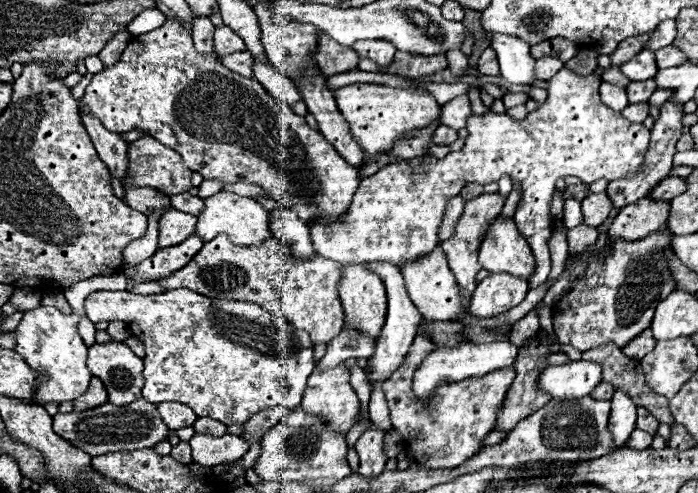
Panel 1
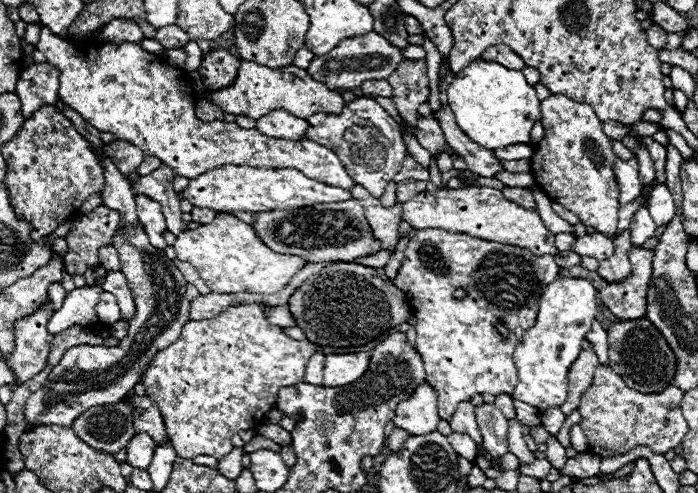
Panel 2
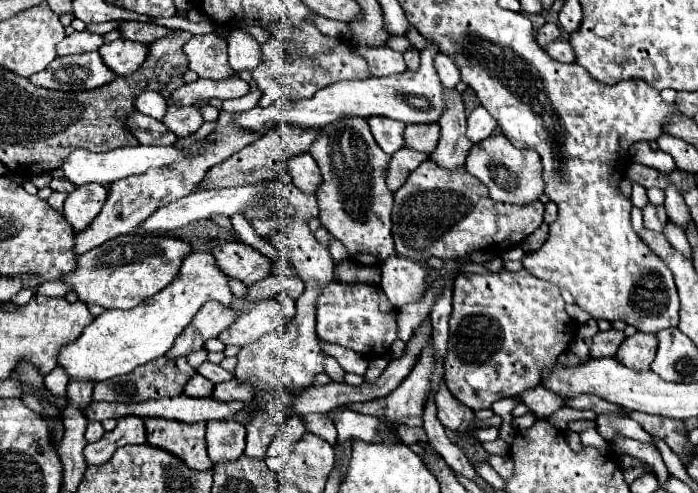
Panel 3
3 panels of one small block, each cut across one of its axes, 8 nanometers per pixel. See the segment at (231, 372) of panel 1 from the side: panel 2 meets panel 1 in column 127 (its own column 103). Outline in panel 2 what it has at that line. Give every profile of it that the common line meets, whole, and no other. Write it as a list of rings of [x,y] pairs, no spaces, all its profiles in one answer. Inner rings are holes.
[[[110,292],[100,294],[100,302],[96,306],[96,314],[100,324],[114,324],[120,320],[120,308],[116,304],[116,296]]]

